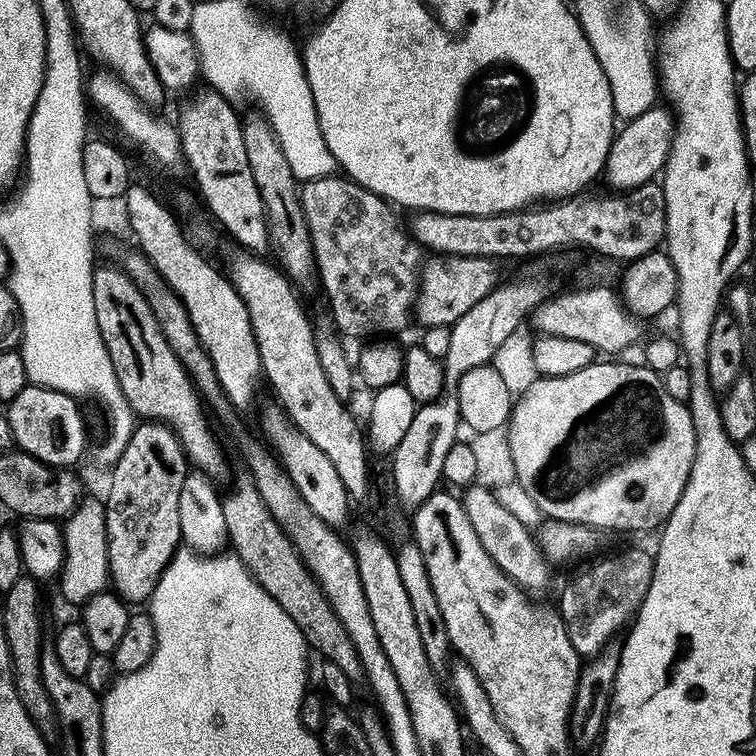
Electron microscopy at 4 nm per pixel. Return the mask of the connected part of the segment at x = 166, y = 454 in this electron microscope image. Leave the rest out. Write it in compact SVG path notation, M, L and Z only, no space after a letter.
M140 422L133 427L130 442L126 442L126 450L122 450L115 464L111 465L112 481L108 484L108 496L104 500L108 579L111 591L129 606L140 603L143 605L151 600L158 578L181 547L180 535L185 529L178 520L178 498L183 480L190 471L190 465L184 456L187 456L186 449L168 427L155 422Z

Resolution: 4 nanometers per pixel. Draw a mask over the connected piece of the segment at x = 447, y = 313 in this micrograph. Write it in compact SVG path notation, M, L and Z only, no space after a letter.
M441 254L433 260L425 259L418 273L418 287L414 316L423 323L425 329L453 325L493 291L501 281L499 263L495 260L482 259L481 256L449 256Z

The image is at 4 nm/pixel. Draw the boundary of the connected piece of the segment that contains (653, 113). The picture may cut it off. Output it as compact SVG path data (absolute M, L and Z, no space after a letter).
M655 106L646 110L644 114L627 121L613 135L612 145L604 163L603 179L608 179L609 189L617 193L628 192L649 183L653 178L661 175L668 151L672 145L674 131L674 116L667 107Z

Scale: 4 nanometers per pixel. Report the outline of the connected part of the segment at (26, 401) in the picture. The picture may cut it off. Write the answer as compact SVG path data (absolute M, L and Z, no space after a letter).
M28 385L6 406L8 428L21 451L38 458L52 468L68 470L82 456L86 448L86 426L79 401L64 392L40 385Z

